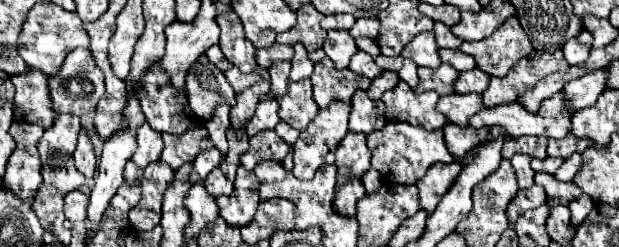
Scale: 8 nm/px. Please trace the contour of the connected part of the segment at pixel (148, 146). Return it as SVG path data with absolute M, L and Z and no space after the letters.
M144 122L144 126L140 126L140 134L136 134L136 142L138 142L138 150L132 156L132 160L140 166L146 168L150 162L158 162L160 152L162 152L162 134L152 130L148 122Z

